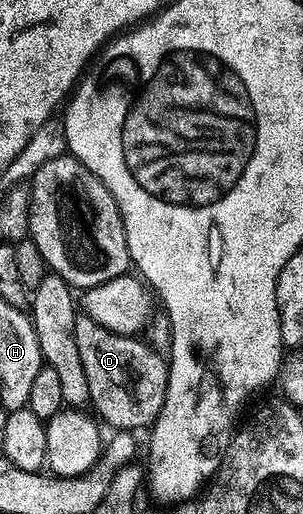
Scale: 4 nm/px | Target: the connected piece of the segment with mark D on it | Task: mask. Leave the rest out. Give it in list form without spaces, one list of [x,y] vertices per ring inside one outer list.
[[[80,315],[76,319],[76,348],[80,350],[80,363],[84,363],[84,375],[88,375],[90,405],[93,412],[103,422],[106,420],[114,431],[145,430],[153,426],[164,407],[167,358],[163,354],[162,358],[156,350],[138,340],[142,339],[108,331],[91,317]]]

